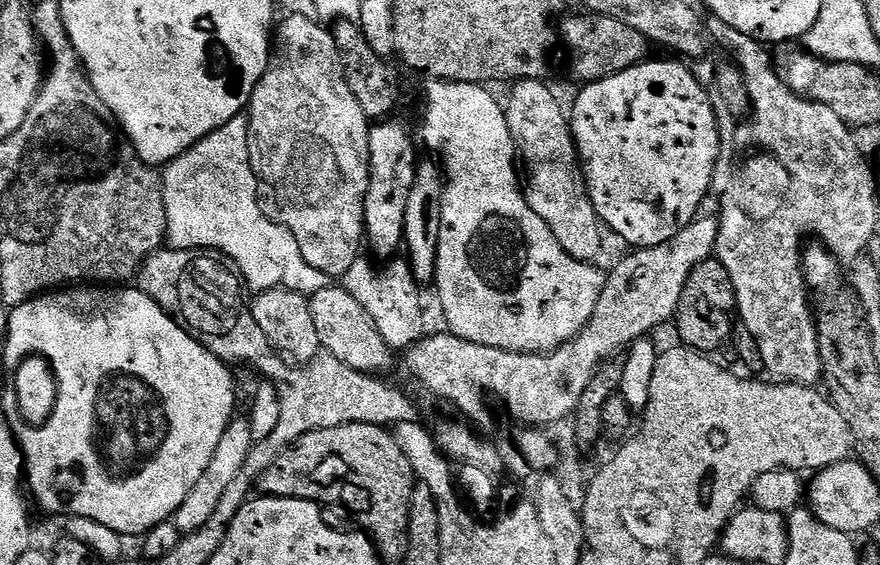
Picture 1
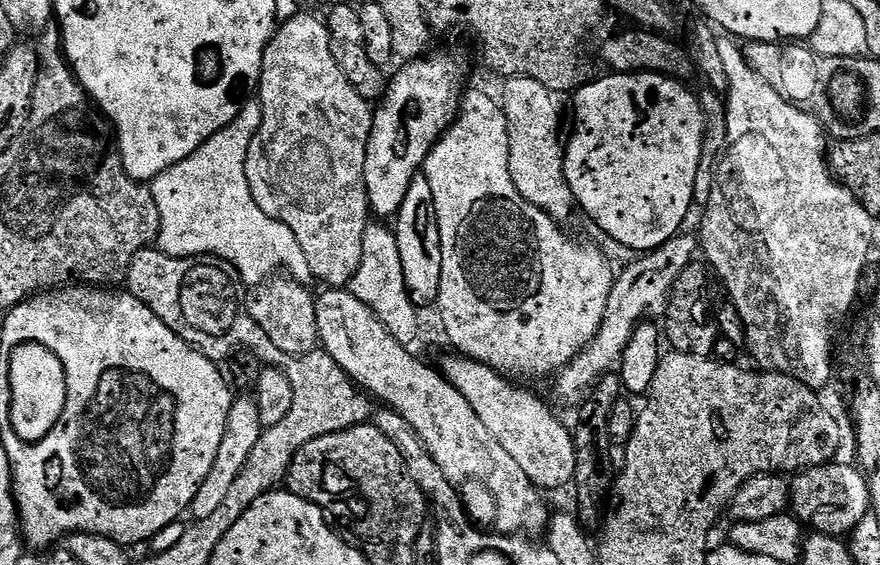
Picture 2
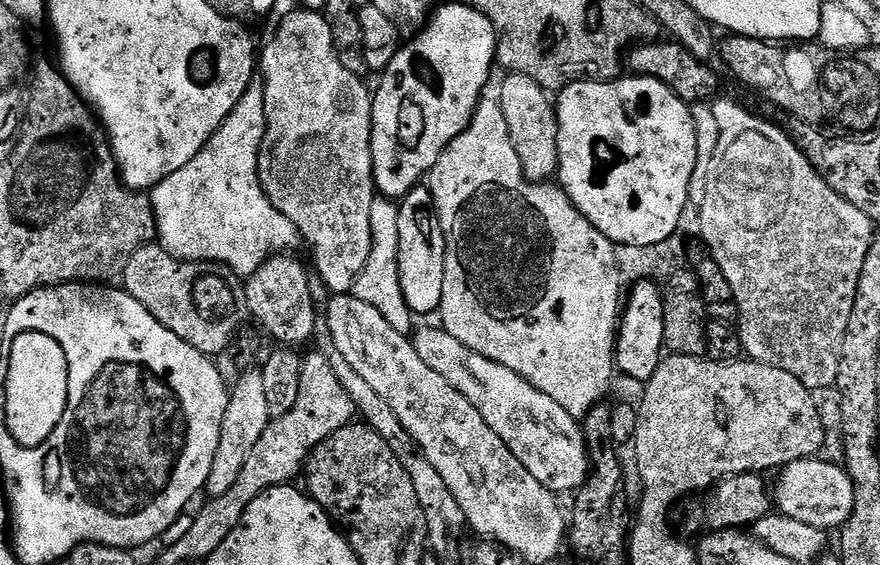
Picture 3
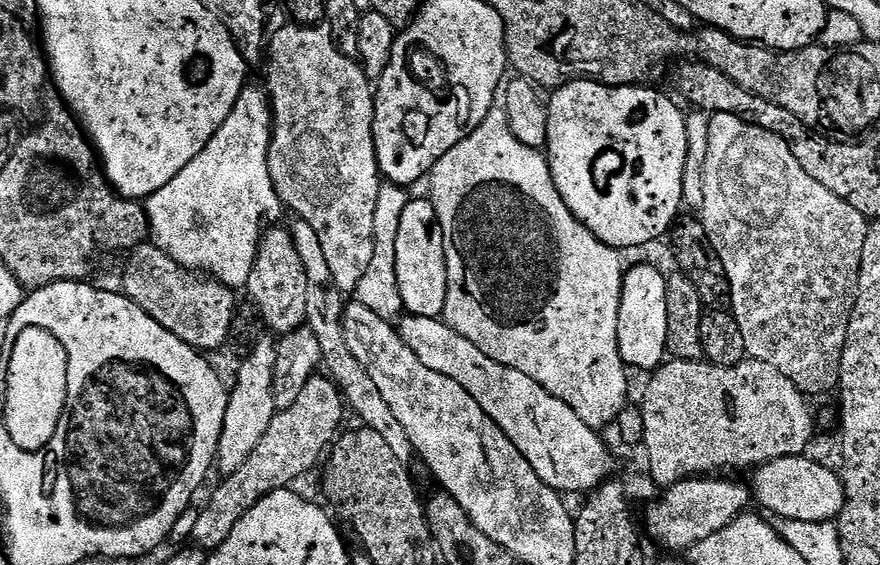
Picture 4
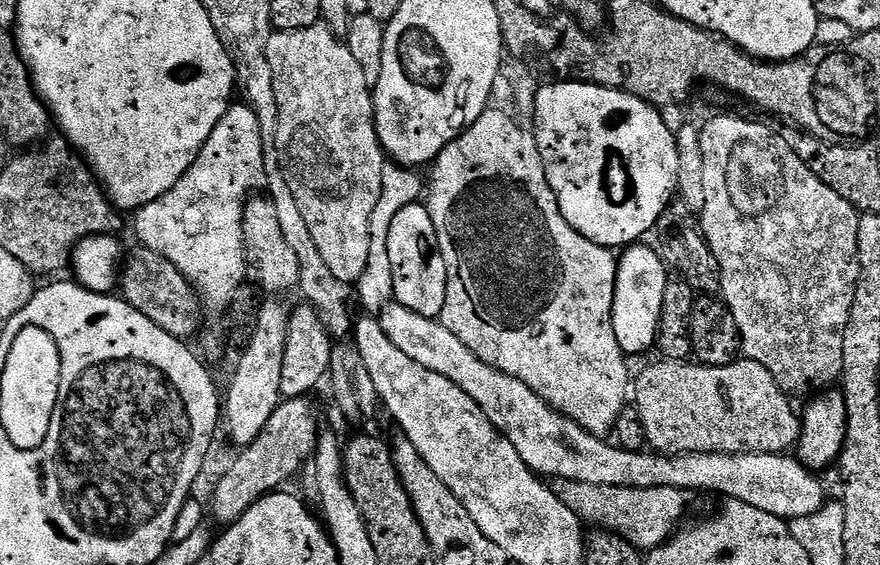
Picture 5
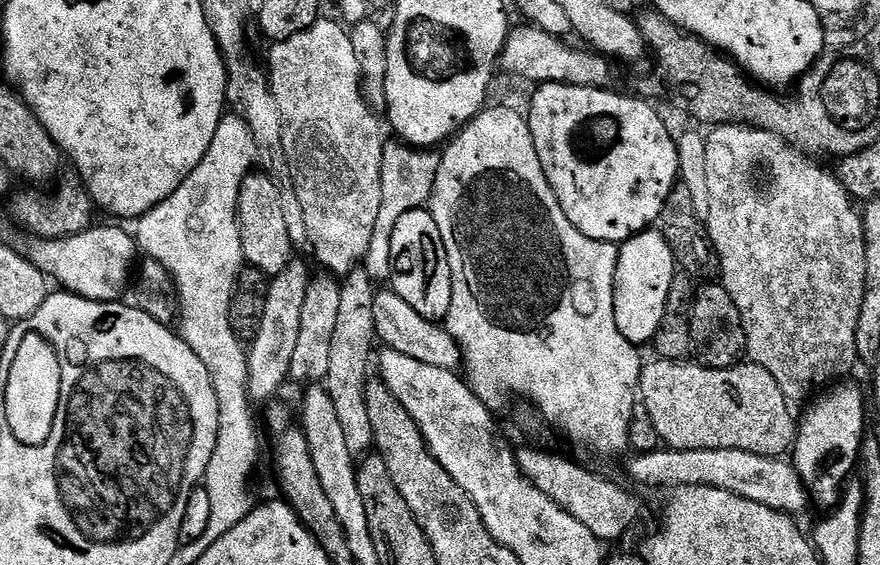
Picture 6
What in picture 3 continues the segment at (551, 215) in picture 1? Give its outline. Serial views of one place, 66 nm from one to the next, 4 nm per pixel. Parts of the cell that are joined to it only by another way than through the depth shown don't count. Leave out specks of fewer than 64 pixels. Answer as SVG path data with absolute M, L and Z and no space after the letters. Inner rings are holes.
M513 72L503 78L505 80L500 84L498 103L502 114L506 114L506 126L510 130L514 150L518 150L522 170L525 176L533 182L551 181L557 175L560 167L558 122L553 97L548 89L538 86L538 82L534 82L534 78L526 78L526 74Z

